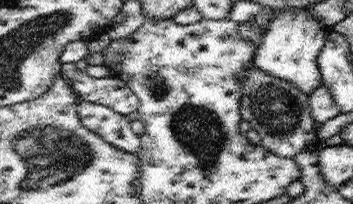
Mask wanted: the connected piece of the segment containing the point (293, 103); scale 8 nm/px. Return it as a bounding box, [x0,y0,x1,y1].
[242,66,318,158]

